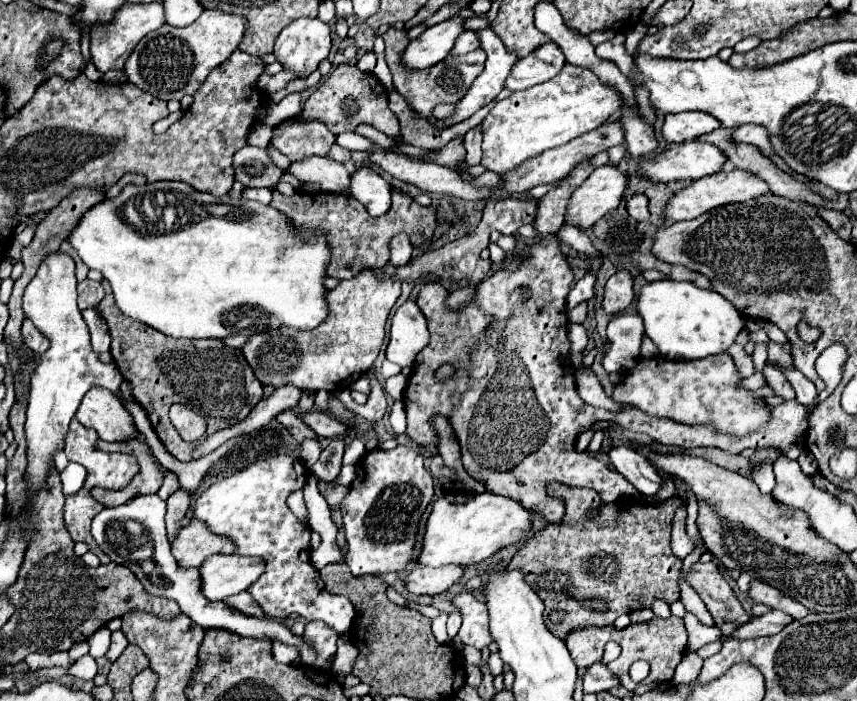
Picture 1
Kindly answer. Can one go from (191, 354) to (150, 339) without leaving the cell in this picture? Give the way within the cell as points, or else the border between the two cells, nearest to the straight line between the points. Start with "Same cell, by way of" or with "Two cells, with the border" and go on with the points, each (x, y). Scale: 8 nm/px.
Same cell, by way of (172, 346)

